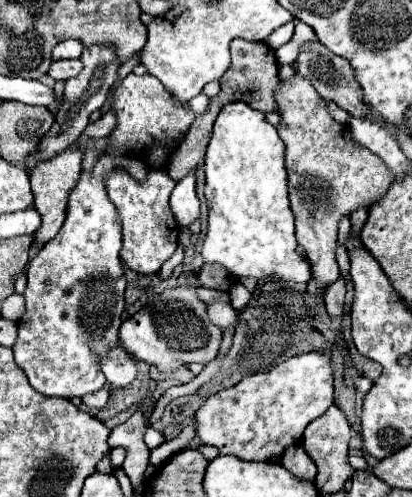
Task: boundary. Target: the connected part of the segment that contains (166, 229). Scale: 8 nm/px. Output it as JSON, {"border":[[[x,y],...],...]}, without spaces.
{"border":[[[113,169],[105,183],[111,203],[117,207],[123,227],[123,249],[121,259],[125,265],[143,275],[155,275],[161,265],[175,253],[175,243],[179,235],[177,221],[169,211],[169,195],[175,181],[165,171],[151,171],[143,183],[129,177],[129,173]]]}

